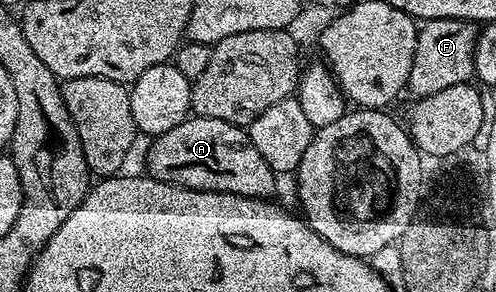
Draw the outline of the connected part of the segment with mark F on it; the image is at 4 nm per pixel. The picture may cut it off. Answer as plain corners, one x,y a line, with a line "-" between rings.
429,18
421,21
416,32
416,47
407,93
412,93
413,99
425,98
434,96
434,92
442,92
442,88
454,88
454,84
472,82
476,73
474,52
477,33
477,23
461,18

